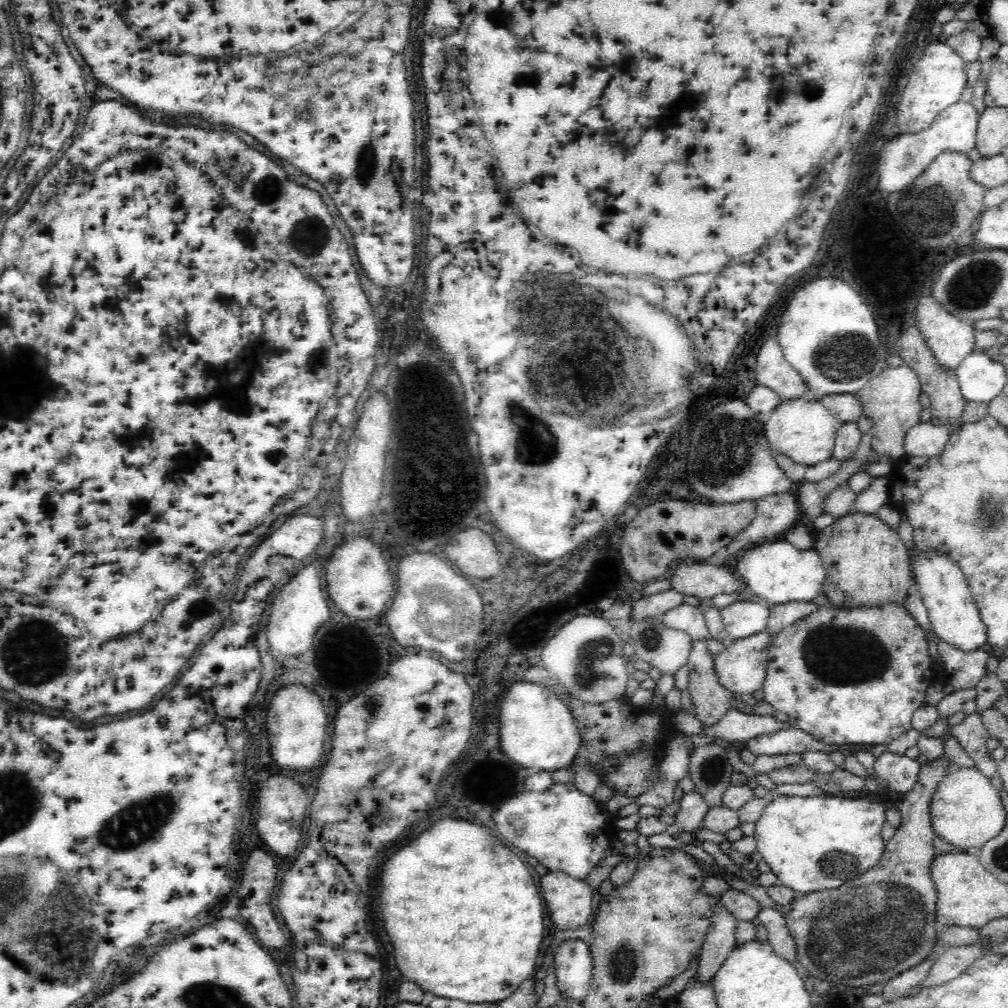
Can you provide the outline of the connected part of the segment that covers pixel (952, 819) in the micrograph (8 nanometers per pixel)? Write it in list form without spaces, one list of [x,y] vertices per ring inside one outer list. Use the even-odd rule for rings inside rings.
[[[957,767],[944,775],[930,801],[931,825],[936,835],[942,836],[946,842],[953,844],[959,850],[981,848],[985,842],[998,836],[1006,824],[1006,811],[996,790],[995,780],[982,774],[974,768]]]

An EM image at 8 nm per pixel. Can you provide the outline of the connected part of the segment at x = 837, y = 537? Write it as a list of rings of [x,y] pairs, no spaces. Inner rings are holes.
[[[856,512],[836,519],[820,529],[815,551],[824,562],[826,580],[823,591],[830,603],[840,607],[861,607],[880,603],[903,602],[913,577],[908,549],[898,530],[875,514]]]

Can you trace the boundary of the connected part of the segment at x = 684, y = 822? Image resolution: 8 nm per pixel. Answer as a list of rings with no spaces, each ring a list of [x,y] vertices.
[[[698,791],[684,792],[679,803],[680,809],[675,814],[675,822],[672,825],[668,825],[665,830],[674,838],[677,838],[680,831],[696,831],[700,827],[700,824],[702,824],[707,810],[704,797]]]

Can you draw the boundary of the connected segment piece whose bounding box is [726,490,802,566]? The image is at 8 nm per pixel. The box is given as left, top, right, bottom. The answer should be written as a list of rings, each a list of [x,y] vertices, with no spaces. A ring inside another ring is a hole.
[[[794,490],[766,496],[755,504],[757,510],[754,520],[726,546],[729,551],[726,566],[731,560],[736,561],[746,548],[778,538],[802,514]]]

